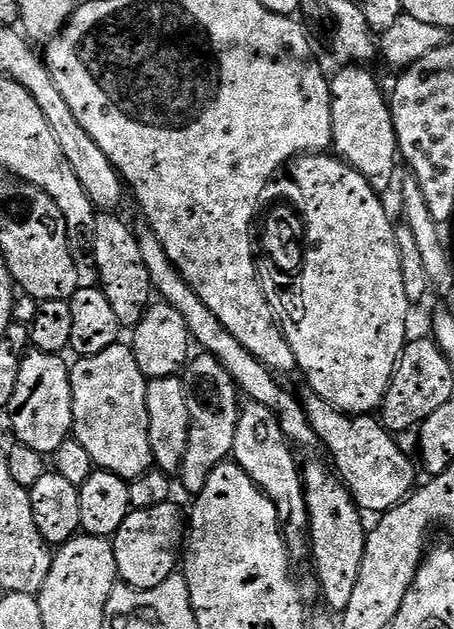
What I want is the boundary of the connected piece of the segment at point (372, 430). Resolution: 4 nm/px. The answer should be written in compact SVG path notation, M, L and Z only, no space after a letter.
M311 389L305 390L305 395L301 394L299 400L306 411L306 417L310 419L310 425L314 429L317 440L322 444L322 447L324 443L325 449L328 450L329 457L327 456L327 458L330 460L331 466L344 482L348 492L352 494L352 499L361 512L386 512L412 494L418 483L416 480L417 464L415 462L412 464L408 460L407 453L396 444L397 436L389 431L379 418L373 417L371 414L347 415L346 412L340 411L334 405L322 401L322 397L318 397L318 393L314 393Z

